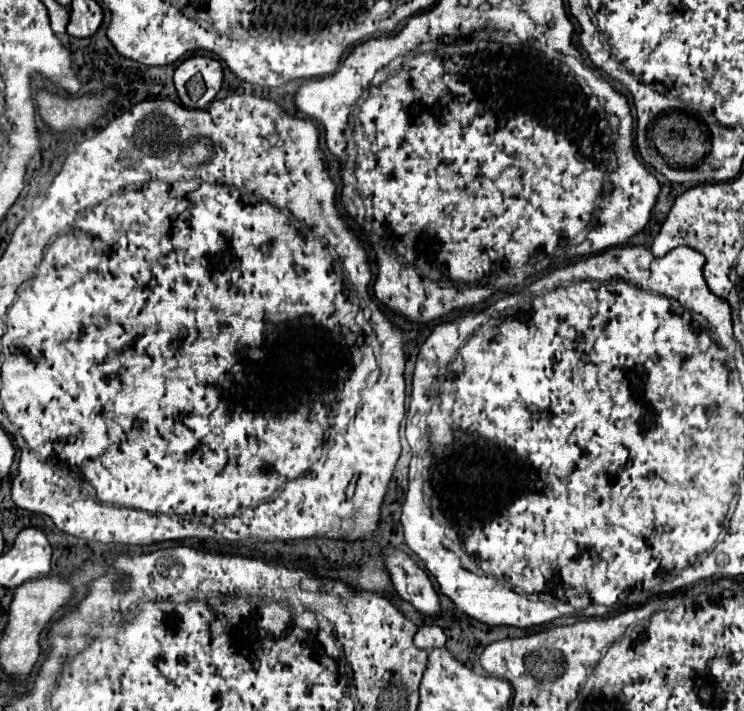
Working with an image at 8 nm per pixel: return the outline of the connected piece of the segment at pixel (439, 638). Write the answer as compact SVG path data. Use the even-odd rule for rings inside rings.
M422 624L414 636L414 644L418 648L424 650L432 650L432 648L442 648L446 644L446 636L442 632L440 626L436 624Z

